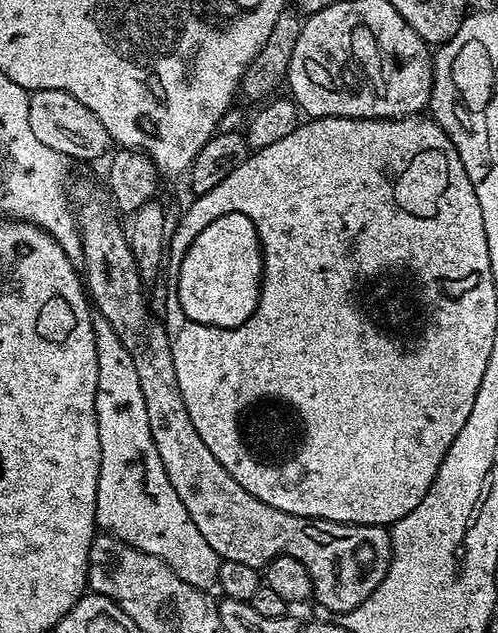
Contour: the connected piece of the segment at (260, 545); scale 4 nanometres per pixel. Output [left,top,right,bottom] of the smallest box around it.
[69,179,391,613]

